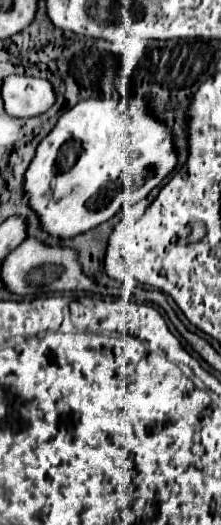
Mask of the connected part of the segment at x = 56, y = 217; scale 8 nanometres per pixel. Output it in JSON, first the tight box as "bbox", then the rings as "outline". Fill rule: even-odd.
{"bbox":[23,96,177,240],"outline":[[[123,96],[89,98],[65,112],[55,128],[39,142],[37,152],[23,176],[23,194],[27,206],[37,214],[41,230],[53,238],[65,240],[83,234],[121,210],[125,202],[135,204],[145,198],[177,164],[173,150],[173,138],[163,122],[159,122],[147,108],[141,96],[125,98],[125,110],[121,106]]]}

